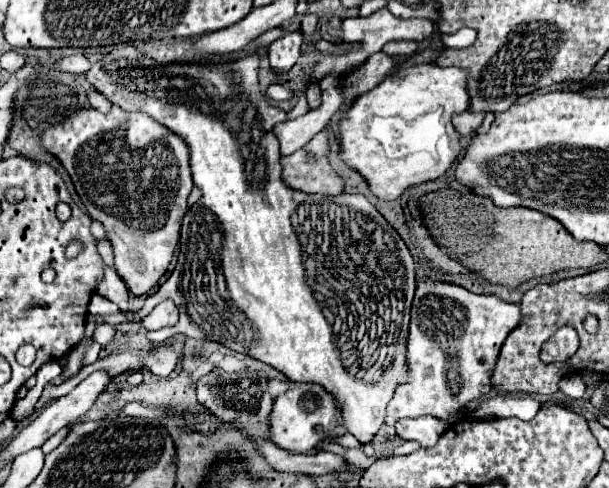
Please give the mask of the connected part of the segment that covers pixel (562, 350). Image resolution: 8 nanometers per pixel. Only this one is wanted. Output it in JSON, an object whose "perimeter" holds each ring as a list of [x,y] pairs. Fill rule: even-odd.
{"perimeter":[[[560,327],[540,351],[542,363],[558,363],[570,359],[578,349],[578,333],[572,327]]]}

